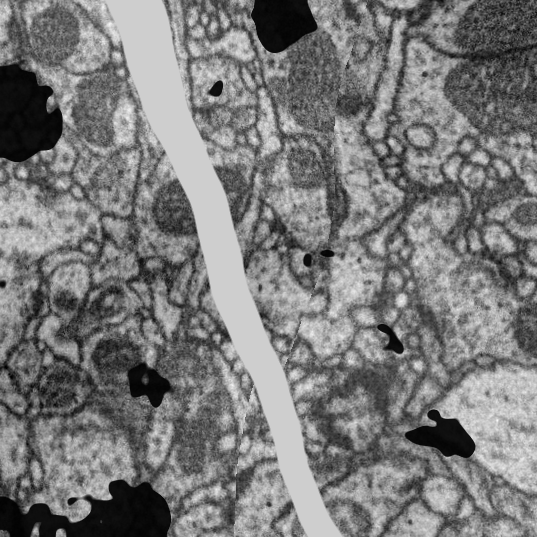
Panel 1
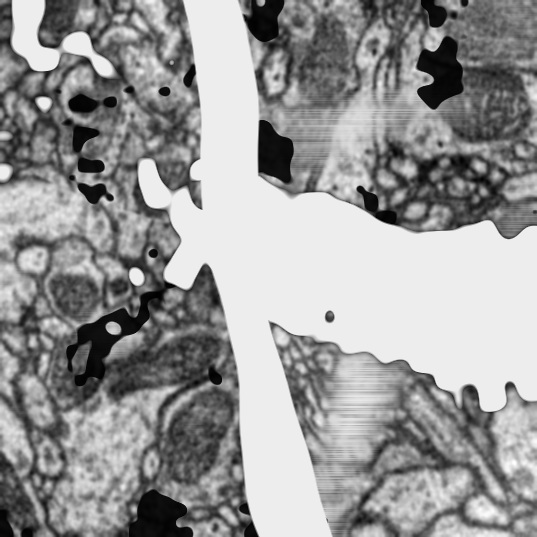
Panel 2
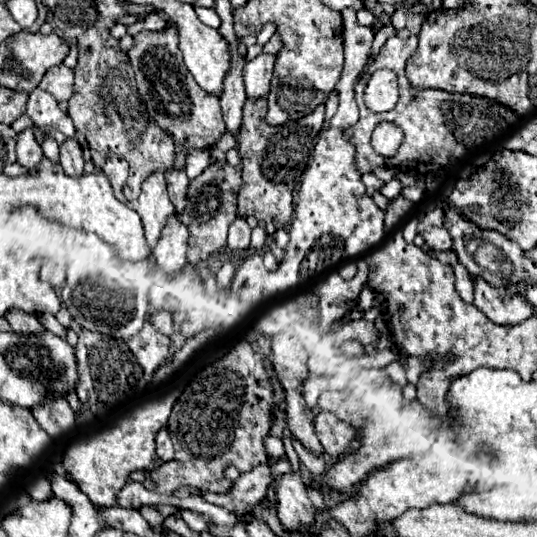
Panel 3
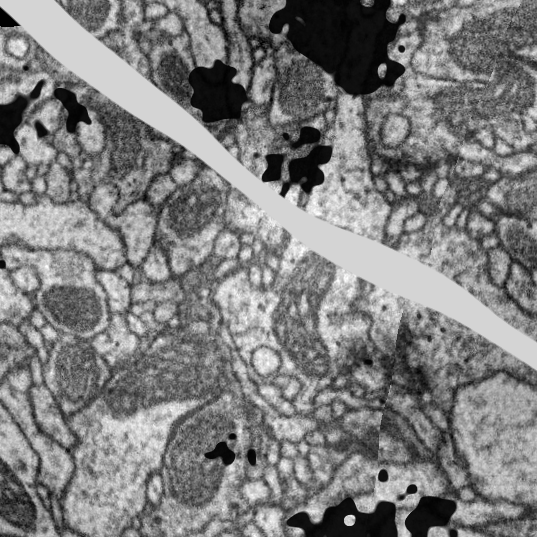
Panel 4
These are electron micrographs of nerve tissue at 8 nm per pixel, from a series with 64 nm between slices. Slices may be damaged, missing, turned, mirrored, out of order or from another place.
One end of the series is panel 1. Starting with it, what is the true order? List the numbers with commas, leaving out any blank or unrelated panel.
1, 2, 4, 3

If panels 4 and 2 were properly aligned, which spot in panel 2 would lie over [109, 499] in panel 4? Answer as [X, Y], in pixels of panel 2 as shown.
[106, 487]

